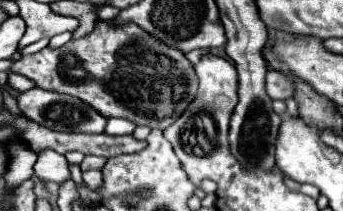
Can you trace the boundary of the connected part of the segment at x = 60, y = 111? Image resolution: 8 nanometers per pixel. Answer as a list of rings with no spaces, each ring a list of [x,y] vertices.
[[[40,87],[20,93],[18,107],[28,119],[44,127],[52,127],[54,131],[90,129],[84,133],[104,133],[108,121],[96,109],[88,107],[88,103],[72,95],[44,91]]]

